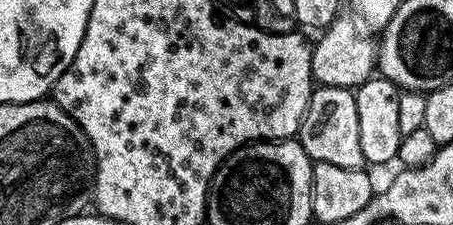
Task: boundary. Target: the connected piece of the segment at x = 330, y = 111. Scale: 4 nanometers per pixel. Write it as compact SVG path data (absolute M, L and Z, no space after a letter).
M319 85L312 88L311 98L303 121L299 125L297 140L312 162L333 163L336 167L364 168L361 151L361 126L357 123L357 103L350 89Z

